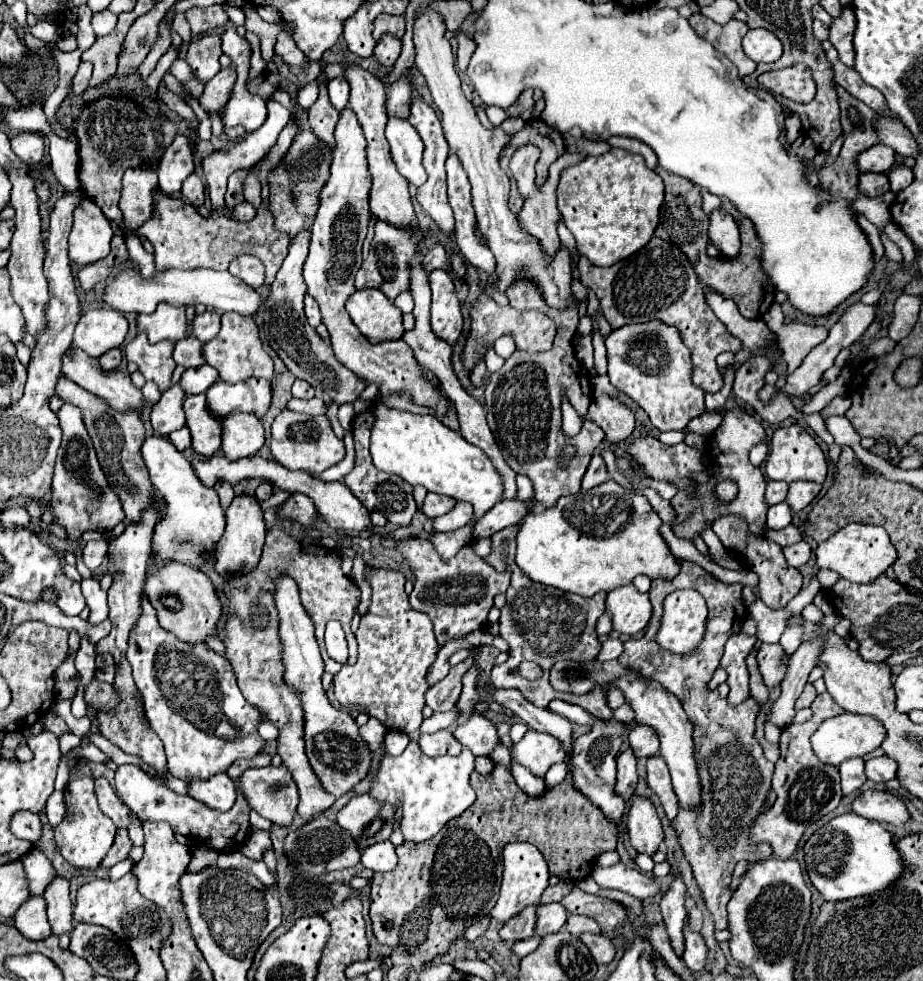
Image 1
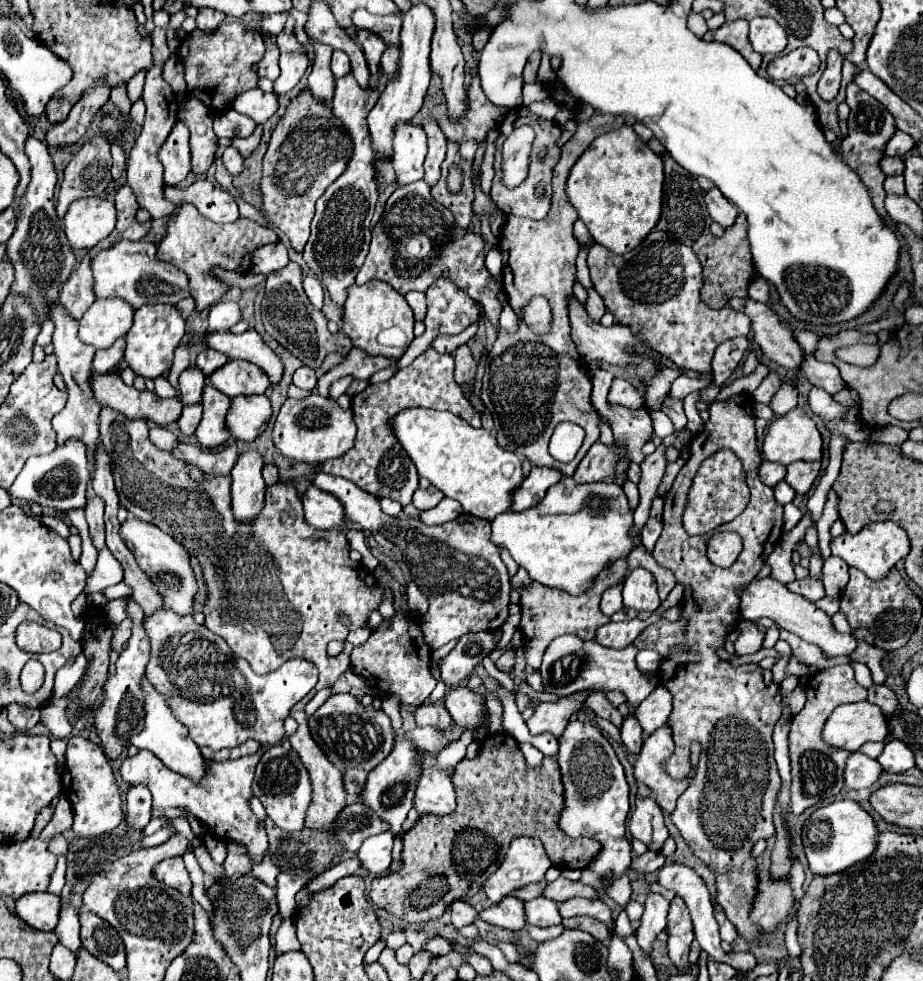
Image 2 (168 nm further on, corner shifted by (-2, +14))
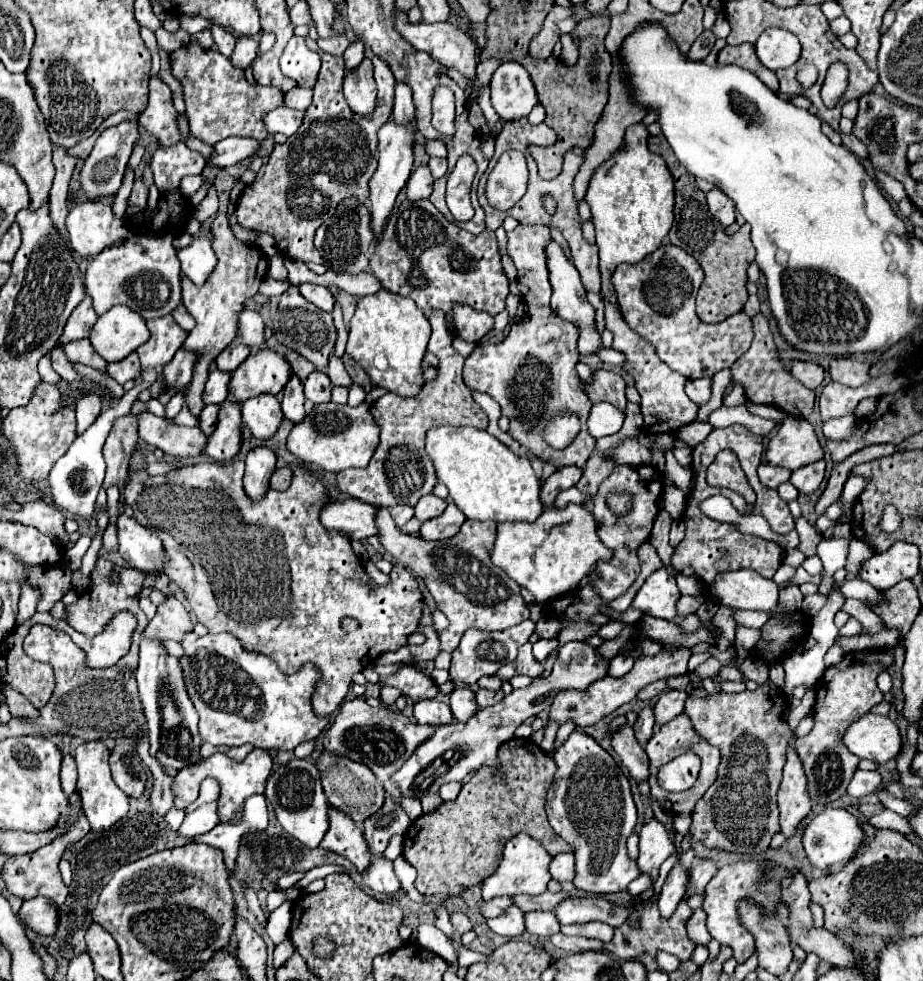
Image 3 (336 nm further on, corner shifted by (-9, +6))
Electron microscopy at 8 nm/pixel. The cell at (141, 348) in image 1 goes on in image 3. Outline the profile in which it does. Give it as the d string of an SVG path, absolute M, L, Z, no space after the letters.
M172 316L148 320L146 324L148 324L148 330L150 330L150 338L136 352L140 356L142 370L152 368L158 374L158 380L152 384L152 390L154 390L152 396L158 398L160 392L162 392L160 370L164 370L164 366L172 360L174 352L184 344L188 332L182 330Z

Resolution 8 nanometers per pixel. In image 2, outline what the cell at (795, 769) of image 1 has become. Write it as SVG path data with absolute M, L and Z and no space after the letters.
M841 664L827 670L815 672L805 686L807 702L805 708L791 718L791 734L789 734L789 754L791 754L791 812L799 816L805 808L815 806L819 800L827 798L829 794L835 796L843 788L843 768L845 760L849 758L849 750L841 750L835 746L829 746L821 738L821 730L825 720L831 716L831 712L847 702L861 702L867 700L867 690L861 688L855 682L853 666Z

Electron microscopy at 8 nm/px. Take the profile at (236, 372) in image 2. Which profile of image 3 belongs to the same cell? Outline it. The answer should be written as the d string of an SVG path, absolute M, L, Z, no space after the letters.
M260 348L232 372L228 392L236 402L244 402L260 394L276 396L288 382L290 374L292 370L282 356L268 348Z

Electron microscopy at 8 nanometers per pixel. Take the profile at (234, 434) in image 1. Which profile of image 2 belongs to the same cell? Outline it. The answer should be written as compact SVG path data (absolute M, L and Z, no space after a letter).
M237 396L227 414L227 428L237 440L255 440L271 418L271 402L263 396Z

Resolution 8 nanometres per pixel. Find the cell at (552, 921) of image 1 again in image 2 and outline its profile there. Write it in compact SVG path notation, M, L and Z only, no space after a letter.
M541 896L525 902L525 916L527 916L527 924L539 926L539 928L561 924L557 904L549 902L547 898L541 898Z

